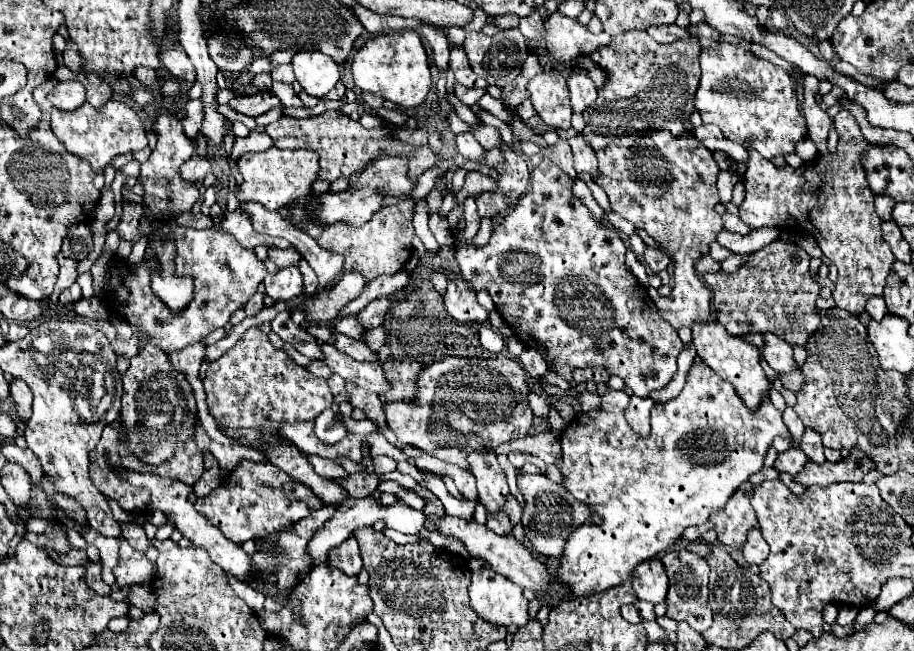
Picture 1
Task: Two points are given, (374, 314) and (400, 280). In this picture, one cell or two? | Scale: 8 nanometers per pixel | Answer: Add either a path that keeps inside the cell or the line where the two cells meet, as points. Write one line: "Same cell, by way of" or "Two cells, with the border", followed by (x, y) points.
Two cells, with the border (355, 316), (358, 312), (360, 312), (360, 310), (363, 310), (368, 304), (370, 304), (370, 302), (373, 302), (376, 298), (390, 297)

